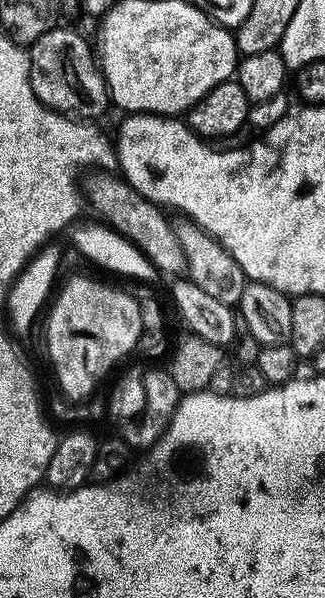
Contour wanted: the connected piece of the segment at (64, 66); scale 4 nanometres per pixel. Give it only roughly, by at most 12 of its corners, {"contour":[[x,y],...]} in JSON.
{"contour":[[54,26],[28,49],[31,90],[51,110],[101,118],[109,82],[94,49]]}

